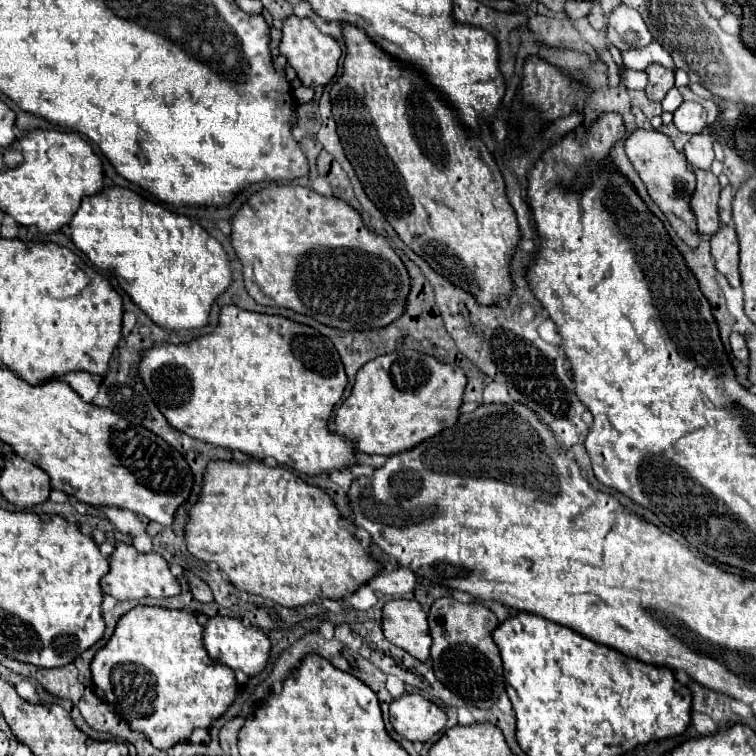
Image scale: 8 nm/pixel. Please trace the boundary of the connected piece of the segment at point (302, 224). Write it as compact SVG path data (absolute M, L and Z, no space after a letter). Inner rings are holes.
M270 185L252 193L230 223L230 243L244 265L244 287L256 303L292 309L336 329L384 327L404 311L404 299L410 287L406 267L384 237L364 227L350 203L318 195L308 187Z

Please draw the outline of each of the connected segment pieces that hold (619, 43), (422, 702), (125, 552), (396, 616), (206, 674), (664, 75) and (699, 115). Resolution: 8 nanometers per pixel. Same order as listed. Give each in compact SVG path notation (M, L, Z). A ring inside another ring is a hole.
M620 5L612 11L612 17L608 21L608 39L620 49L640 49L652 43L652 35L642 21L640 13Z
M406 693L390 703L390 723L408 741L428 741L446 725L446 713L418 693Z
M116 543L108 561L110 561L110 571L102 577L100 587L102 587L102 593L112 595L118 601L142 599L146 595L160 599L160 597L172 597L172 595L180 593L178 579L170 573L170 567L168 567L166 559L158 553L138 553L134 549L134 545Z
M392 599L382 609L384 637L420 661L430 657L430 629L418 601Z
M138 605L120 617L110 641L98 649L90 665L92 681L102 691L104 701L114 709L134 731L148 737L156 749L170 749L178 741L186 741L196 727L210 727L214 719L224 715L238 695L234 671L222 663L212 665L212 659L202 645L202 627L196 615L180 609Z
M648 65L648 85L646 95L650 101L662 101L666 93L674 87L674 73L662 65Z
M684 101L678 111L674 113L674 125L682 131L682 133L700 133L706 125L706 111L700 103L694 101Z

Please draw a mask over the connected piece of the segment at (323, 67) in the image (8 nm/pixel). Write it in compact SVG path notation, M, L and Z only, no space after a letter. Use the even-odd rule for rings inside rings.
M290 15L290 17L284 19L280 53L288 59L288 65L296 69L302 85L314 89L318 85L326 85L336 75L338 59L342 55L342 49L340 49L340 43L336 39L318 31L316 25L310 19L300 19L296 15Z

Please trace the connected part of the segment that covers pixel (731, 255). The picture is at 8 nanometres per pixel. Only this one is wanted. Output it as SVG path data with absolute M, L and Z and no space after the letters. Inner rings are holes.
M722 227L712 239L712 257L716 261L718 273L722 273L732 287L740 287L740 271L738 271L738 239L736 231L730 227Z

